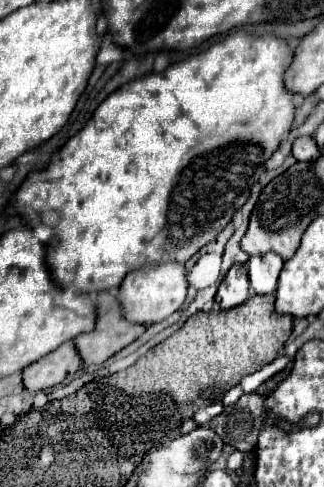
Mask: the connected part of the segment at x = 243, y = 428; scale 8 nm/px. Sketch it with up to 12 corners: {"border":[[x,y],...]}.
{"border":[[245,393],[209,425],[239,451],[257,447],[267,397]]}

